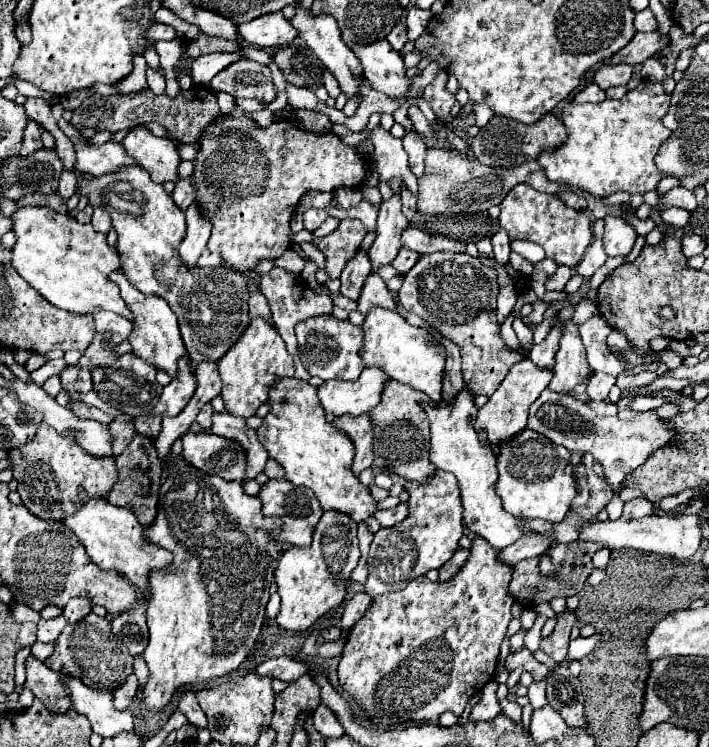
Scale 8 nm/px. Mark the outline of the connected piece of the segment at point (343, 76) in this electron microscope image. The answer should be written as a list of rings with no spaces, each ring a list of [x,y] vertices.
[[[296,1],[294,5],[296,9],[296,15],[290,19],[290,23],[296,27],[298,35],[306,41],[306,45],[316,53],[316,57],[326,65],[328,71],[332,71],[340,83],[340,89],[348,95],[348,97],[354,97],[354,95],[360,95],[358,91],[358,81],[356,77],[362,75],[360,73],[360,63],[356,61],[356,55],[352,53],[352,49],[342,41],[342,33],[340,33],[340,27],[336,23],[336,19],[328,13],[320,13],[320,15],[314,15],[312,11],[304,9],[300,1]]]

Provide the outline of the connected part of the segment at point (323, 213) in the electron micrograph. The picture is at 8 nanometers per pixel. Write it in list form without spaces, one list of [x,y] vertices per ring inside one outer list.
[[[308,209],[308,211],[304,213],[304,229],[314,231],[314,229],[318,229],[328,217],[330,217],[330,215],[328,215],[326,209]]]

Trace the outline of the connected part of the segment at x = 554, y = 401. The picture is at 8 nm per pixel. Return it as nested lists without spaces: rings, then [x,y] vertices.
[[[544,389],[542,395],[532,403],[528,415],[528,427],[570,451],[580,451],[580,453],[590,451],[594,459],[604,465],[606,479],[614,489],[620,489],[626,473],[642,465],[652,451],[674,441],[674,431],[670,431],[668,425],[656,415],[644,413],[634,421],[620,421],[618,417],[598,417],[582,401],[570,395],[554,393],[550,389]]]

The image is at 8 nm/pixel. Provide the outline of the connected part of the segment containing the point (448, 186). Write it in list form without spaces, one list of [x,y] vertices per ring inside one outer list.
[[[430,147],[426,155],[426,171],[418,179],[418,211],[422,215],[448,215],[454,223],[448,225],[448,239],[454,241],[472,241],[478,243],[484,237],[492,237],[498,231],[498,221],[490,219],[490,205],[498,205],[506,193],[518,185],[528,183],[530,187],[544,193],[558,193],[560,189],[568,189],[566,185],[548,183],[542,167],[536,161],[526,161],[520,167],[504,169],[504,167],[486,167],[480,161],[468,161],[466,155],[454,149],[438,149]]]

